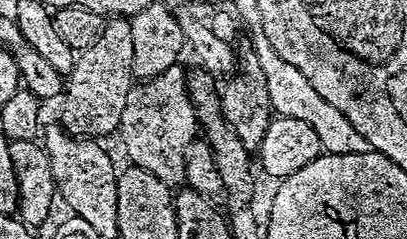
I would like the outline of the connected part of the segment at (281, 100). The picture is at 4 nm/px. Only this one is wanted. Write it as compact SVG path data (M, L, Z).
M253 18L250 22L249 32L253 35L251 46L255 54L259 54L259 66L263 66L263 78L267 78L267 94L271 94L273 111L277 116L299 118L299 122L307 122L307 126L311 126L311 130L319 134L322 149L328 154L359 154L370 151L367 138L363 138L363 134L359 134L359 130L355 130L355 126L351 126L351 122L347 122L347 118L339 114L339 110L335 110L331 102L324 100L315 86L311 86L311 82L307 82L307 78L303 78L303 74L299 74L299 70L291 66L291 62L279 58L259 18Z

